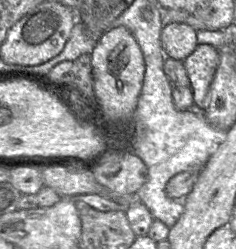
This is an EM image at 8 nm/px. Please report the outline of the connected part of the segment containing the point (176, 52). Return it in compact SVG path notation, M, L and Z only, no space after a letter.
M169 23L161 30L161 45L166 57L184 61L196 49L197 31L185 23Z

